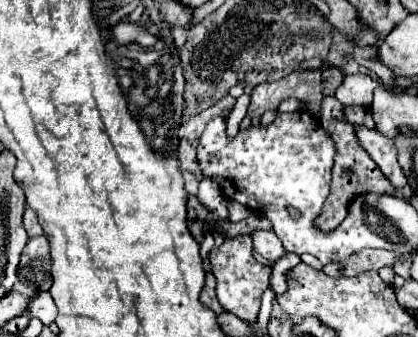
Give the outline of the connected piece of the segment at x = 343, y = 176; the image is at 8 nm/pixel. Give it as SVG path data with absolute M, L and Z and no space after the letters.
M325 97L323 105L321 105L319 123L321 123L321 127L329 133L329 137L335 143L335 163L333 163L333 171L331 171L333 173L331 195L327 197L327 201L323 205L323 213L315 221L315 225L327 233L327 231L335 229L335 225L339 225L347 217L347 209L349 209L349 205L351 205L351 201L355 197L365 195L365 193L395 195L395 187L387 181L387 177L383 177L383 173L379 173L379 167L375 165L375 161L369 159L367 151L359 149L359 143L355 141L353 125L345 119L343 105L335 97Z

